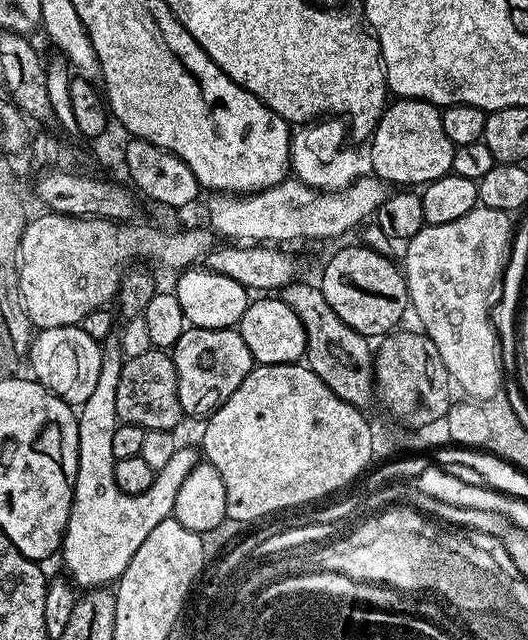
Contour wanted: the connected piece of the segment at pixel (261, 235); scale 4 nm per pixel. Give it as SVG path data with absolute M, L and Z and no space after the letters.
M373 175L359 176L347 189L313 189L297 179L281 181L259 193L214 195L206 205L209 228L234 243L286 243L282 241L330 241L349 229L369 222L388 196L387 182Z

